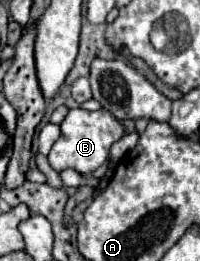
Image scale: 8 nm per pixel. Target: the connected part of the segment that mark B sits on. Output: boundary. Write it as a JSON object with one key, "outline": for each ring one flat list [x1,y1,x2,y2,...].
{"outline":[[82,107,70,109,66,119,60,123,60,129,62,129,62,135,54,143,54,147,48,155,48,161,56,171,62,171,62,169,70,167,70,169,80,171,82,175,90,175,100,165,104,165,110,157,112,143,120,141,126,135,126,129,124,129,122,121,116,119,106,109,98,109,98,111,86,111]]}

